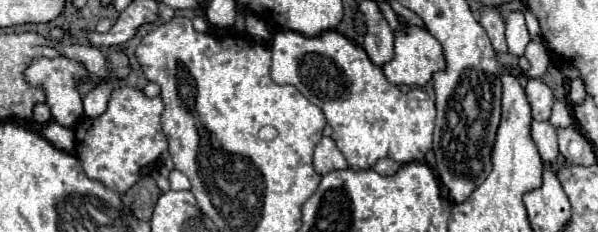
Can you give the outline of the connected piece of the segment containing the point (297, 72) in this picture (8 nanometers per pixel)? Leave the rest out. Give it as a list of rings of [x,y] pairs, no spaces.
[[[280,30],[276,36],[274,36],[274,42],[272,42],[272,80],[276,82],[276,84],[292,84],[292,86],[296,86],[312,104],[316,104],[322,112],[324,112],[324,116],[326,116],[326,122],[332,126],[332,138],[334,138],[334,142],[336,142],[336,146],[340,148],[340,152],[344,154],[344,158],[346,158],[346,162],[348,162],[348,168],[350,170],[368,170],[370,166],[374,166],[378,160],[382,160],[382,158],[390,158],[390,160],[394,160],[394,162],[398,162],[398,164],[410,164],[410,162],[422,162],[424,160],[424,156],[426,156],[426,152],[432,148],[432,132],[434,132],[434,122],[436,122],[436,106],[434,106],[434,100],[422,90],[422,88],[410,88],[410,92],[400,92],[400,88],[398,86],[394,86],[394,84],[390,84],[388,80],[386,80],[386,76],[382,74],[382,70],[368,58],[368,54],[366,54],[366,50],[362,48],[362,46],[358,46],[358,44],[354,44],[354,42],[350,42],[346,36],[342,36],[342,34],[338,34],[336,30],[328,30],[328,32],[324,32],[324,34],[320,34],[320,36],[314,36],[314,38],[308,38],[308,36],[304,36],[304,34],[298,34],[298,32],[292,32],[292,30]]]

